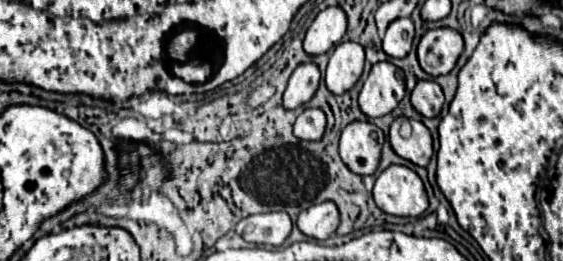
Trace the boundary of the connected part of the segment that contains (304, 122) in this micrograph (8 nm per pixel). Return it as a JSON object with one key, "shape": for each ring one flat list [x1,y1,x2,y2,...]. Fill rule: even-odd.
{"shape":[[306,108,296,124,294,124,294,136,300,140,320,140,326,130,326,116,318,108]]}

